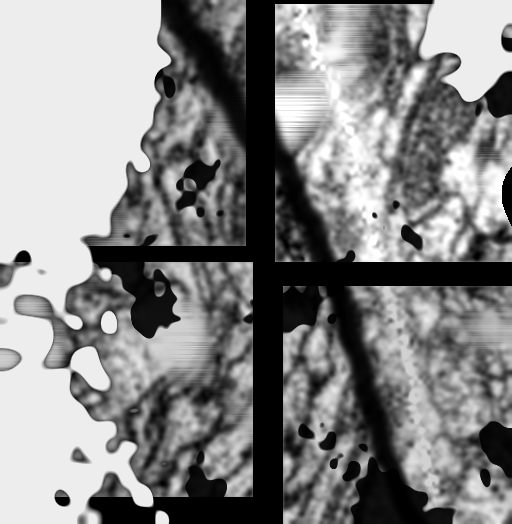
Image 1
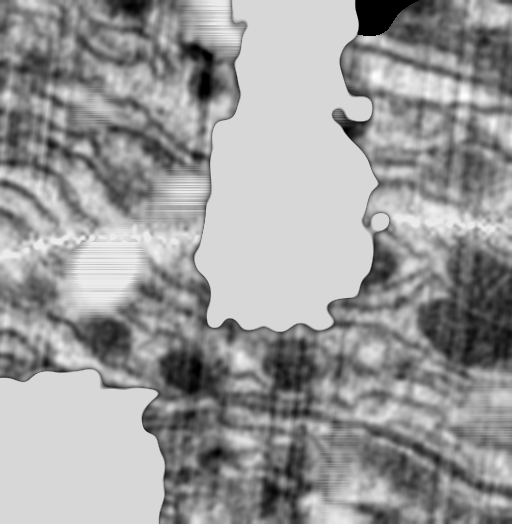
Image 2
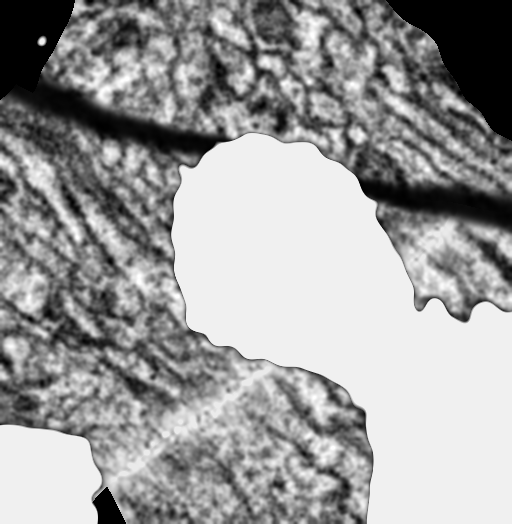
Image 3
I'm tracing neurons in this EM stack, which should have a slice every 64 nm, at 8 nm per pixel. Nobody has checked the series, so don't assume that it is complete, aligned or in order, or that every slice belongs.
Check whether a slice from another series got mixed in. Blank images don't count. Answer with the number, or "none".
none

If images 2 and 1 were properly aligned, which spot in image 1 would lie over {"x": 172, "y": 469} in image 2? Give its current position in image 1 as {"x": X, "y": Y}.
{"x": 478, "y": 381}

